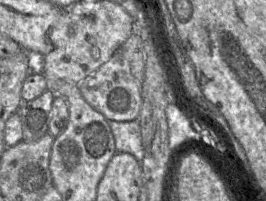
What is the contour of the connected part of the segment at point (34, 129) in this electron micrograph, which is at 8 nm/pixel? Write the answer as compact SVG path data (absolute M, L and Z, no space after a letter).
M47 90L32 101L22 100L16 113L22 121L23 141L34 142L48 133L55 97L55 93Z

